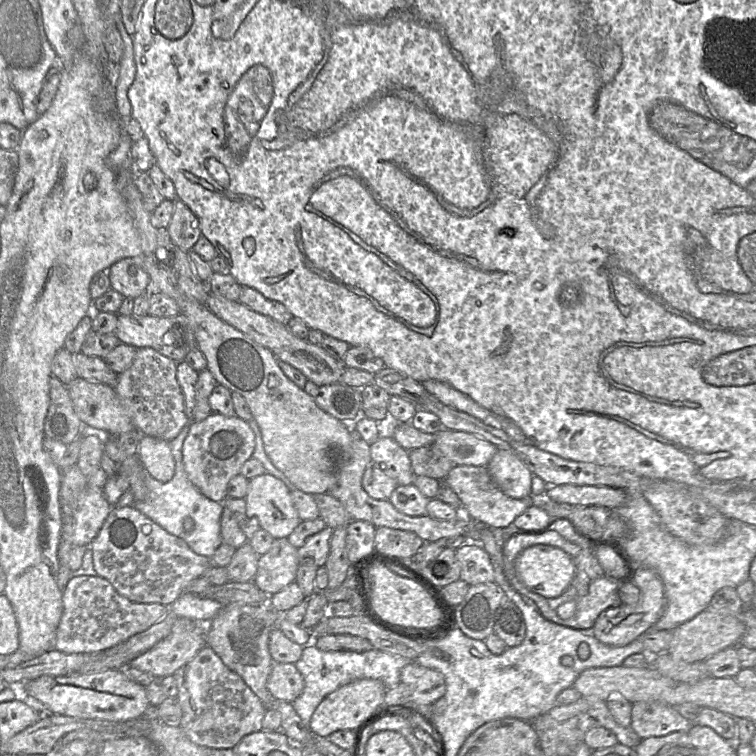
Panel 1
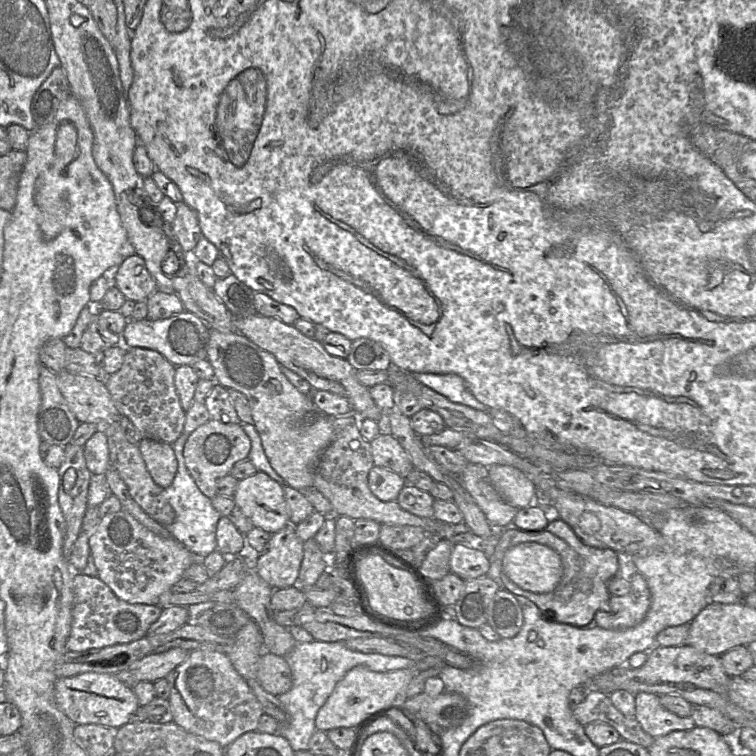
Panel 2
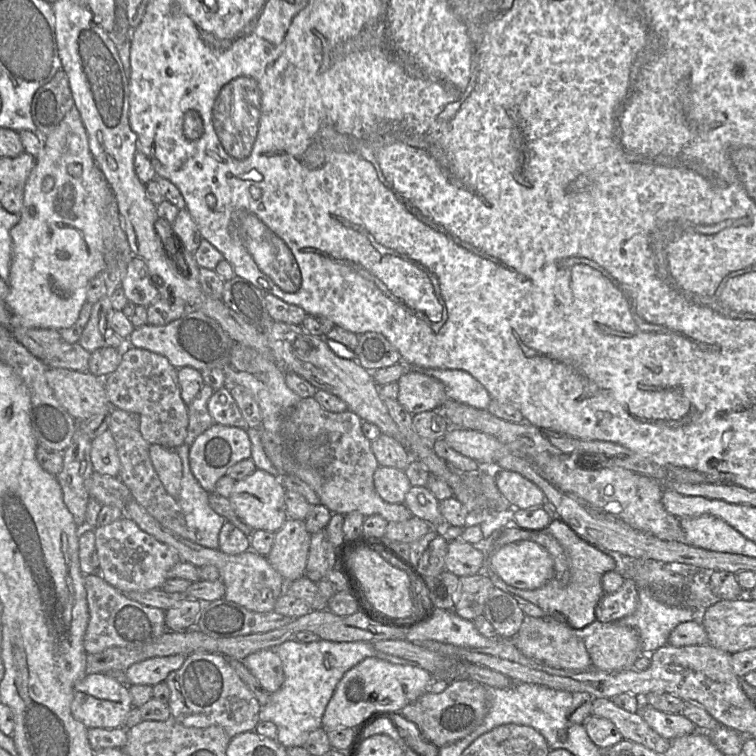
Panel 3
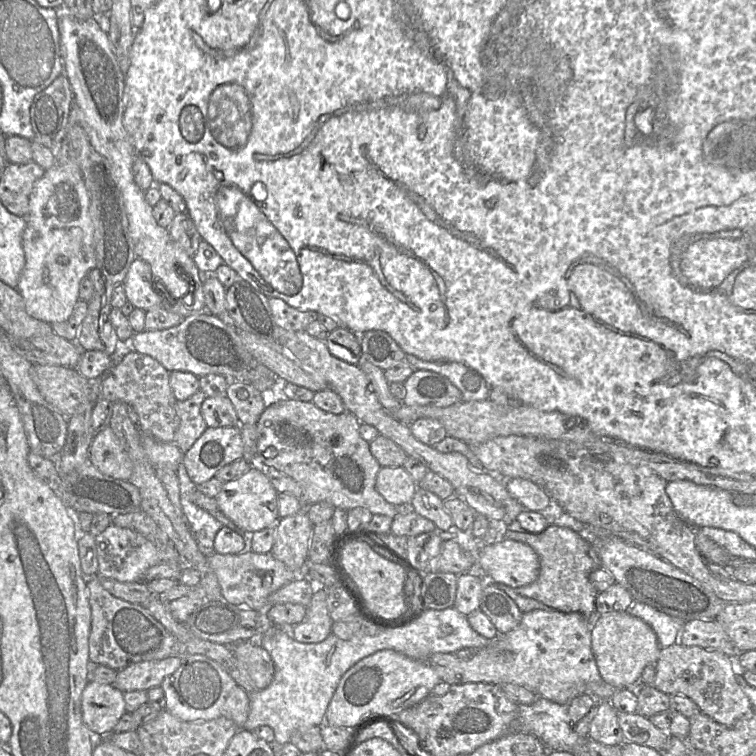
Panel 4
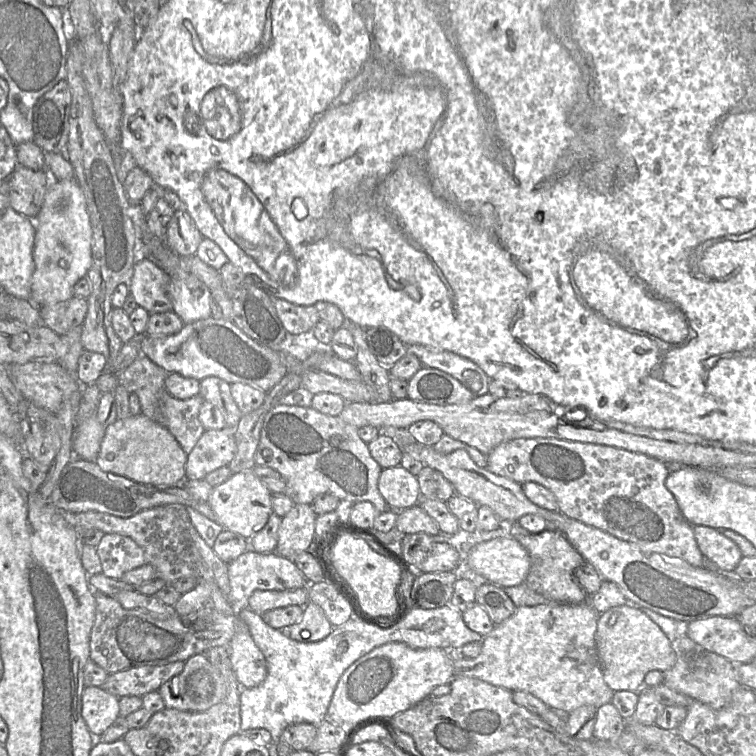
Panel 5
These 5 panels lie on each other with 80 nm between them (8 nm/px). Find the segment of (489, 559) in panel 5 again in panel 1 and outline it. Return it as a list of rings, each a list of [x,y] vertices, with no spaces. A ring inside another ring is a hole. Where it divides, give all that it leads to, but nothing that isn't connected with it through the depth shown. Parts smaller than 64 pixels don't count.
[[[539,544],[520,553],[515,570],[528,589],[549,599],[559,597],[567,590],[576,567],[562,549]]]

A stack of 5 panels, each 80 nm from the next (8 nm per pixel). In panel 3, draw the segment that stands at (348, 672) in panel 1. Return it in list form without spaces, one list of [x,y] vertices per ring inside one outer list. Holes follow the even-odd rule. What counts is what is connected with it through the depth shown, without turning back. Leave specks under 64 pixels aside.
[[[292,638],[277,646],[274,650],[282,661],[284,682],[279,690],[270,694],[268,703],[261,706],[259,720],[270,721],[277,726],[277,740],[286,748],[294,746],[302,747],[310,733],[322,727],[323,714],[337,684],[348,670],[364,659],[376,657],[392,664],[418,666],[412,661],[375,650],[372,642],[331,642],[320,639],[316,642],[302,643]]]

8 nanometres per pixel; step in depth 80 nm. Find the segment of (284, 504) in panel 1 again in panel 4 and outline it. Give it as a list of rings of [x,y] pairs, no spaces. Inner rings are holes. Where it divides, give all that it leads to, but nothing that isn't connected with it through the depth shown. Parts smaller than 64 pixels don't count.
[[[253,465],[241,477],[225,482],[215,496],[218,509],[247,534],[275,525],[279,518],[278,492],[259,465]]]

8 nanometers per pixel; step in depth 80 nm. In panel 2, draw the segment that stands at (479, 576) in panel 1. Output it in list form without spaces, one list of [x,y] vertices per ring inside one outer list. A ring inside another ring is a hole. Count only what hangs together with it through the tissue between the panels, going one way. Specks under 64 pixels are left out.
[[[453,545],[450,571],[464,581],[483,577],[490,571],[490,558],[477,548]]]

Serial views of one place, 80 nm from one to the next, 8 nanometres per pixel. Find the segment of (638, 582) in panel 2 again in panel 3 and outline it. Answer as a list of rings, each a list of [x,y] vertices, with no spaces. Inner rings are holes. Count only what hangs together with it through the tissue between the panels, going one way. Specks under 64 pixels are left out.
[[[625,579],[621,588],[611,594],[604,594],[595,608],[598,622],[617,622],[634,613],[638,605],[638,589],[632,579]]]

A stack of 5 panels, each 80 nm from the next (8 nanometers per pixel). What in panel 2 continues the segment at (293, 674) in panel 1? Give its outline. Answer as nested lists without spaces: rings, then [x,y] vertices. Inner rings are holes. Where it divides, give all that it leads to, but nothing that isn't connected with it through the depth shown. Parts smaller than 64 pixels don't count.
[[[264,651],[258,662],[257,680],[273,695],[287,692],[292,687],[292,672],[285,657]]]

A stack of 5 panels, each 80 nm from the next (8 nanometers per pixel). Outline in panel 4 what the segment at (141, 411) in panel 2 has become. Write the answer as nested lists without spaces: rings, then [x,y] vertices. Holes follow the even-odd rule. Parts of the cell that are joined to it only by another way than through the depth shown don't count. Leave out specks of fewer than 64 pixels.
[[[125,347],[118,354],[118,361],[105,373],[101,382],[101,398],[112,403],[122,401],[135,408],[139,416],[139,429],[161,442],[173,442],[179,425],[176,398],[169,383],[170,372],[153,357]]]

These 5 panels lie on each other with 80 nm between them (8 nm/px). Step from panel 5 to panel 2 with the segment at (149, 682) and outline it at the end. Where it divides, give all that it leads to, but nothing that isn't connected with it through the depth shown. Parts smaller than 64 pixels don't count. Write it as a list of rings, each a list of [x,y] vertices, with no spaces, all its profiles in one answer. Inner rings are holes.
[[[182,648],[145,656],[133,662],[128,670],[139,680],[154,683],[165,678],[172,670],[182,664],[190,652]]]

